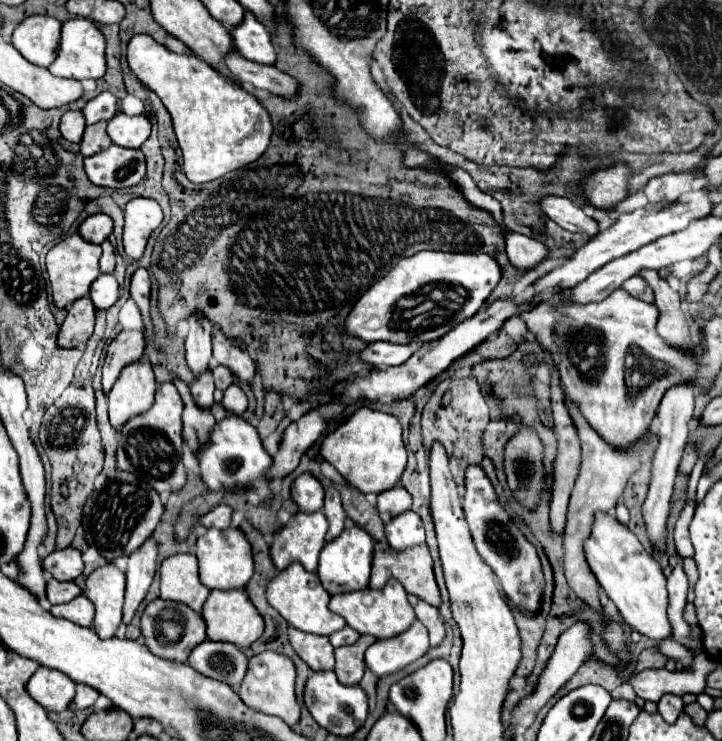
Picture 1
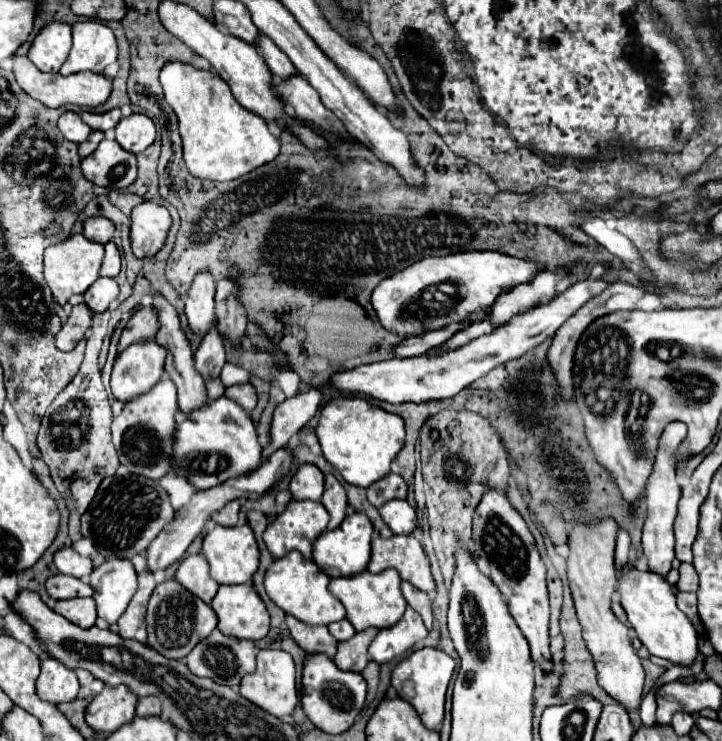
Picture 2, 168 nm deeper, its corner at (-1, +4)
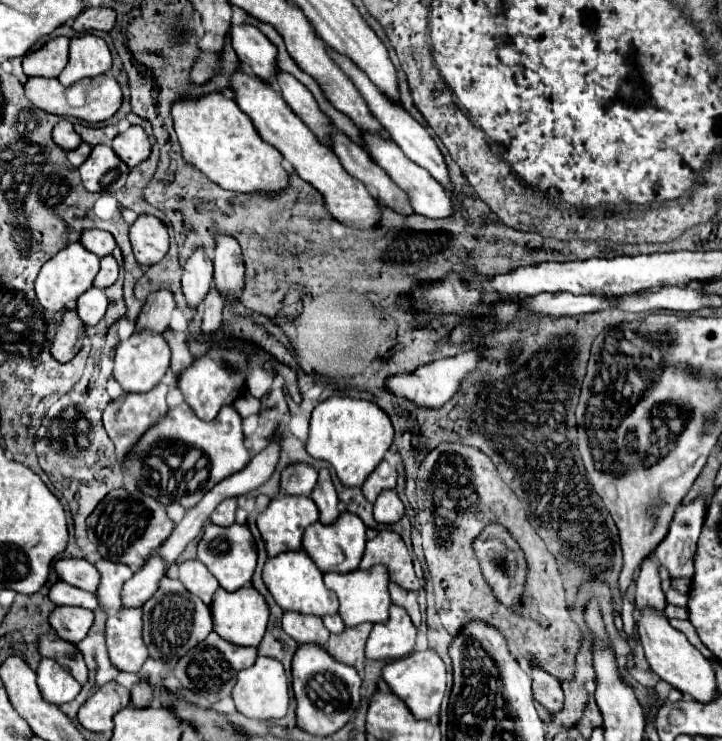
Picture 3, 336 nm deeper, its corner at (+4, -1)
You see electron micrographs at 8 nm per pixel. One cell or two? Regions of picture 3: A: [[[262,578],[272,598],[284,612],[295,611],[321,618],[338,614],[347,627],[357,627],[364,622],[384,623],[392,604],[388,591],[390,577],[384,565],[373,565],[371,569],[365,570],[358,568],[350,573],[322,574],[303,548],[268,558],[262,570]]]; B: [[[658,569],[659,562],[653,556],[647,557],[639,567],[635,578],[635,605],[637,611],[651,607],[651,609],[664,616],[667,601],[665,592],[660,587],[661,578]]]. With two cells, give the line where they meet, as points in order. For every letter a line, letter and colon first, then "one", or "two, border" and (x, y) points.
A: two, border (323, 574), (323, 583), (337, 598), (337, 613)
B: one

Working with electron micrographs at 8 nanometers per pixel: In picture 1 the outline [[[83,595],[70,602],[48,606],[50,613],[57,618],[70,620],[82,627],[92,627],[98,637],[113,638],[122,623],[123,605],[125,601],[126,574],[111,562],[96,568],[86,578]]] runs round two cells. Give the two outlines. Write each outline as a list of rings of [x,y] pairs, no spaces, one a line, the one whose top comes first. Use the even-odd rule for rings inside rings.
[[[111,562],[96,568],[86,578],[83,595],[94,604],[92,629],[98,637],[113,638],[122,623],[126,574]]]
[[[81,595],[64,604],[48,606],[50,613],[57,618],[70,620],[82,627],[92,627],[95,618],[95,607],[86,596]]]

